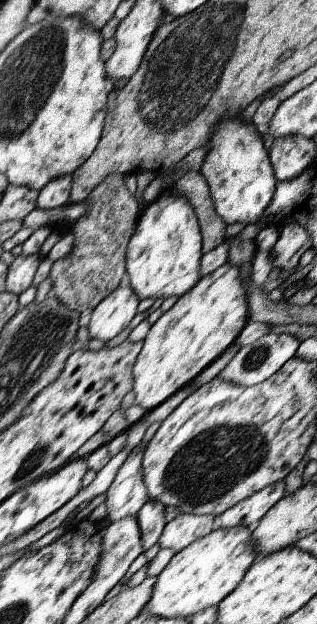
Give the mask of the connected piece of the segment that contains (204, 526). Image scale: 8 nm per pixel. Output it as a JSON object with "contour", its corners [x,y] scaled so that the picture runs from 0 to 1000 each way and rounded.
{"contour":[[[562,824],[517,843],[502,861],[511,878],[555,885],[593,877],[615,864],[656,857],[672,849],[678,825]]]}

